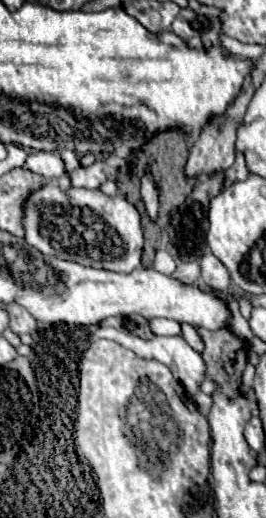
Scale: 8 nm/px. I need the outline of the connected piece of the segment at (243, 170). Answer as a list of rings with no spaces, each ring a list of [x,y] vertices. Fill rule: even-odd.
[[[236,155],[236,161],[234,161],[234,165],[230,167],[230,169],[226,169],[226,183],[224,183],[224,187],[228,187],[230,183],[234,183],[234,181],[242,181],[242,179],[246,179],[250,173],[248,173],[248,167],[246,167],[246,161],[242,159],[242,155]]]

